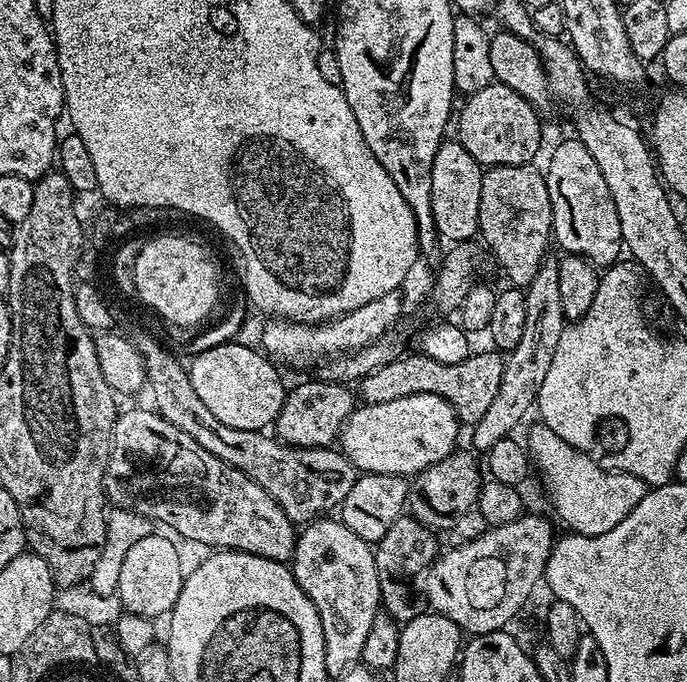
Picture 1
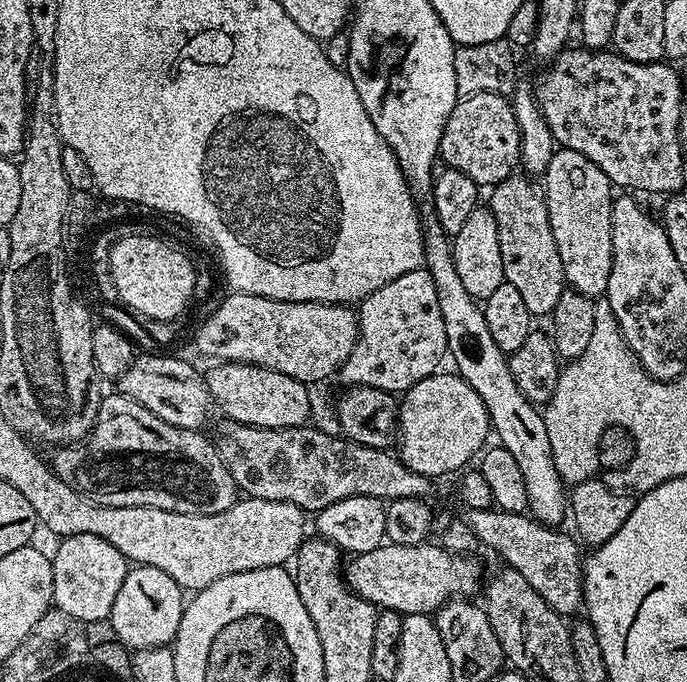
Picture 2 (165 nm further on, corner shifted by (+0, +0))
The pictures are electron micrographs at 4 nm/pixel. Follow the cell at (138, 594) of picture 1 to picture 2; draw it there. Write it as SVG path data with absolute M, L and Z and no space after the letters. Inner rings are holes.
M141 564L129 567L122 590L118 590L118 598L114 598L110 619L118 638L129 650L163 648L175 641L185 603L185 593L170 574Z

